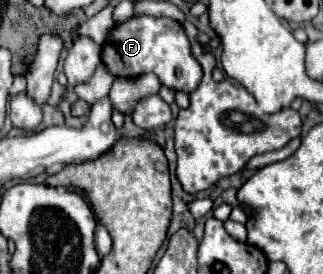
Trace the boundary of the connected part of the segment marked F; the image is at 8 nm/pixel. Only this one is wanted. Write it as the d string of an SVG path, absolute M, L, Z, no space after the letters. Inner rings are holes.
M133 16L127 22L115 24L103 44L101 60L115 78L133 78L153 72L163 86L183 90L187 94L193 92L193 88L197 88L197 84L201 82L201 66L191 54L189 38L183 26L171 18ZM177 70L181 70L181 76L175 74Z

